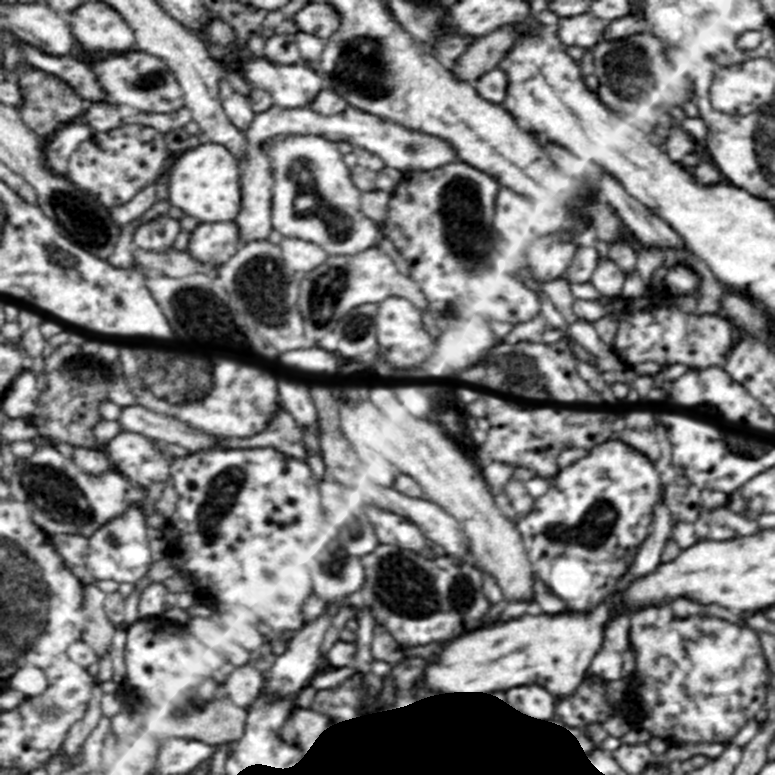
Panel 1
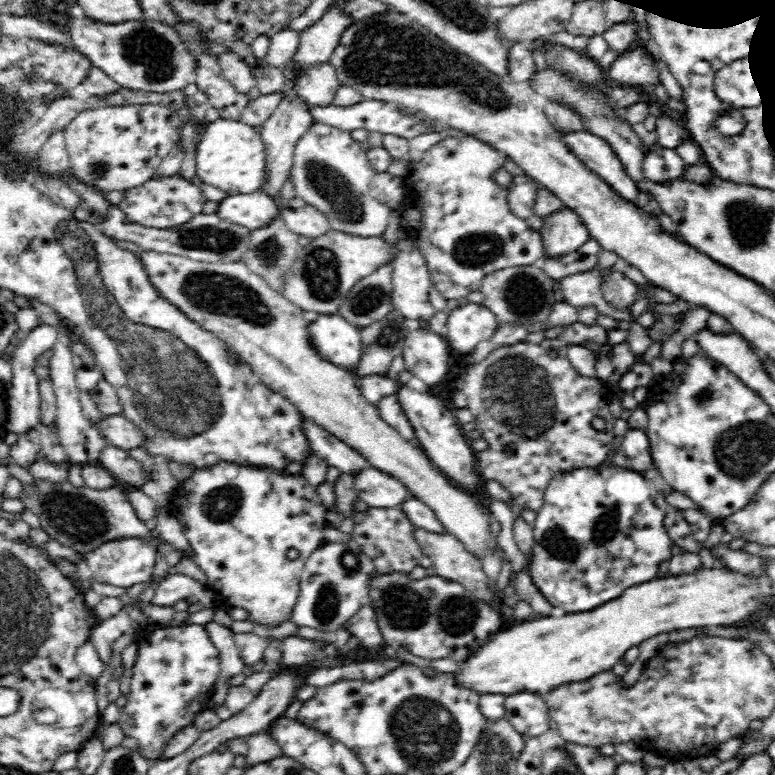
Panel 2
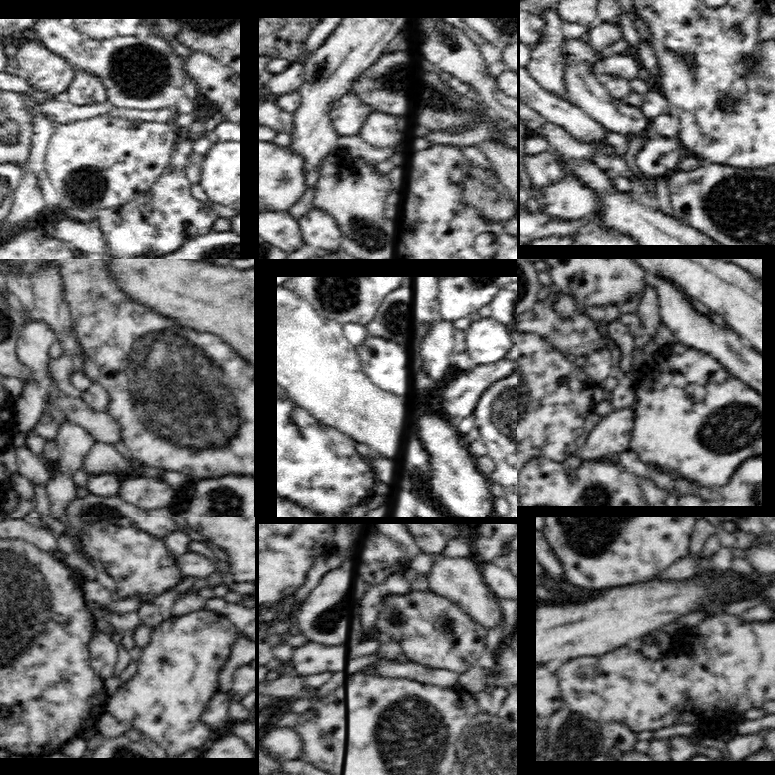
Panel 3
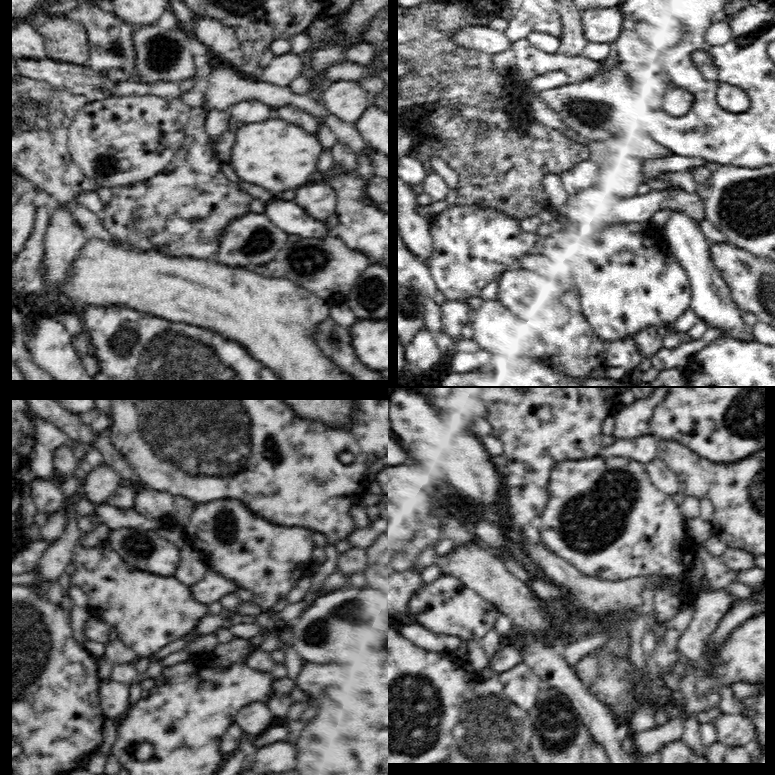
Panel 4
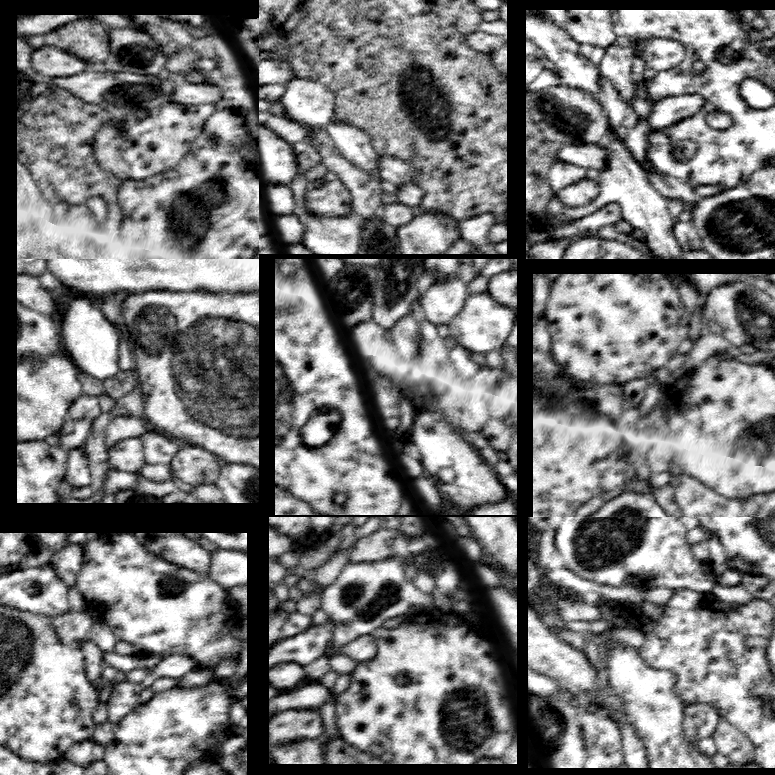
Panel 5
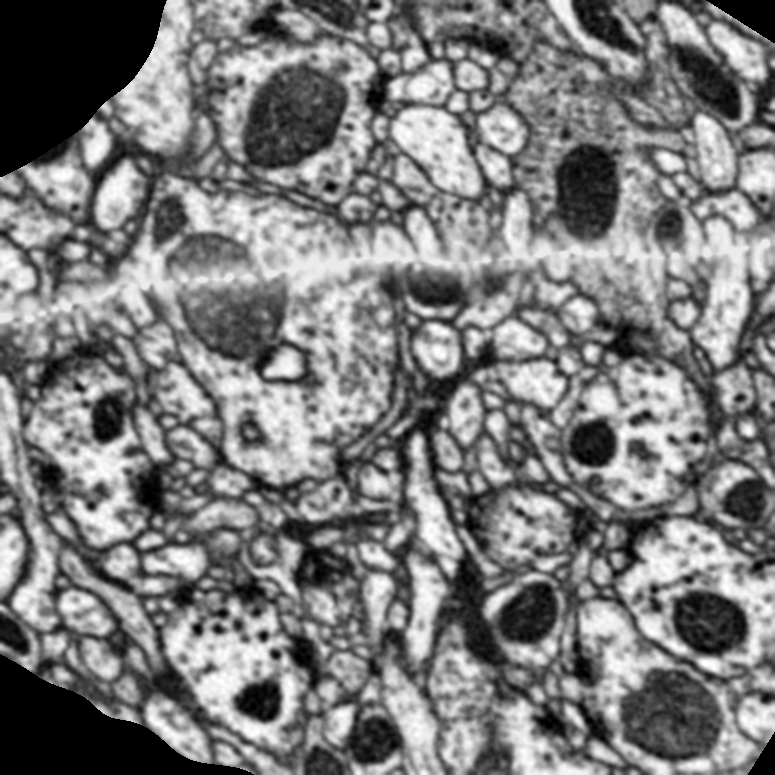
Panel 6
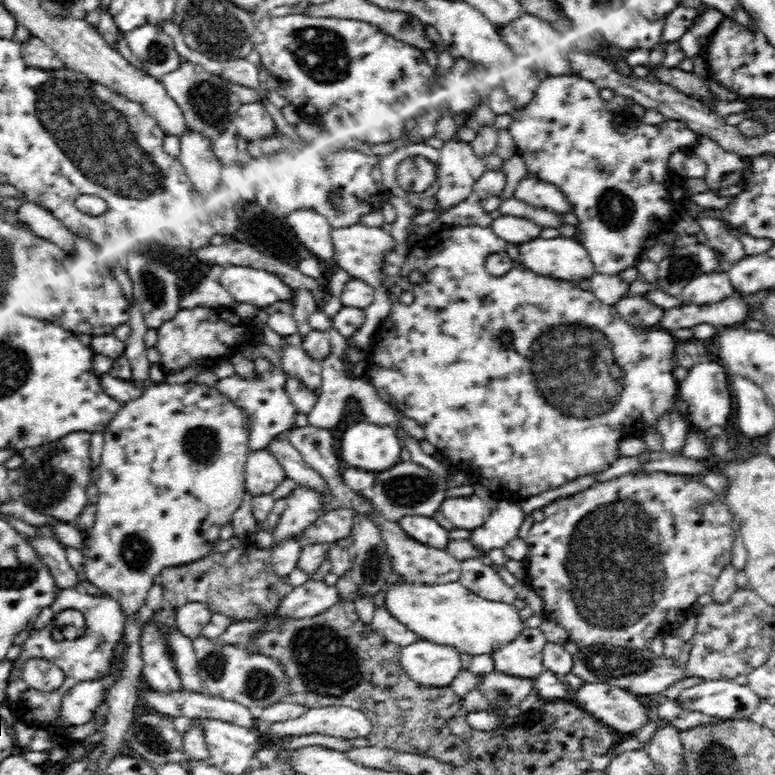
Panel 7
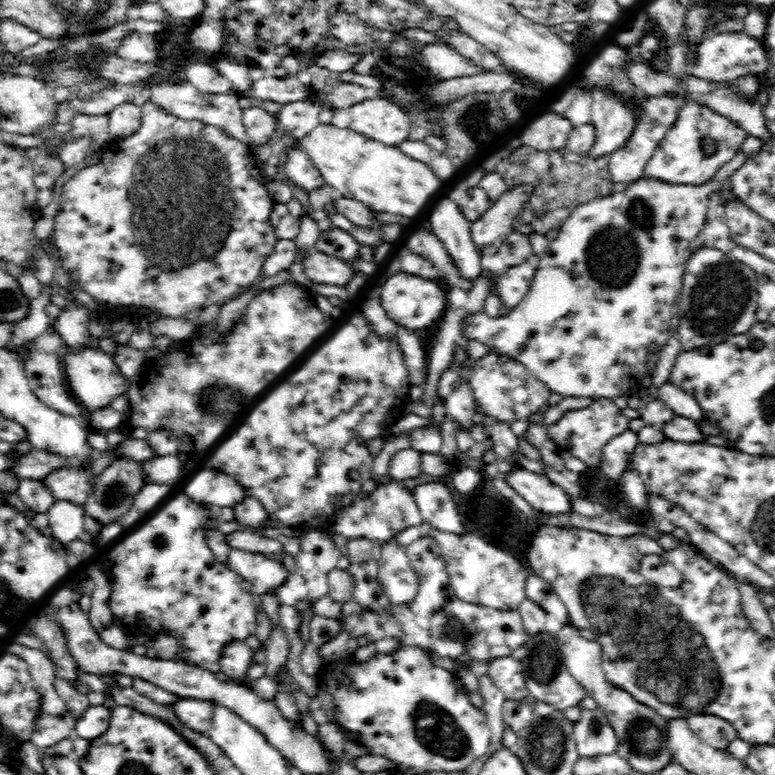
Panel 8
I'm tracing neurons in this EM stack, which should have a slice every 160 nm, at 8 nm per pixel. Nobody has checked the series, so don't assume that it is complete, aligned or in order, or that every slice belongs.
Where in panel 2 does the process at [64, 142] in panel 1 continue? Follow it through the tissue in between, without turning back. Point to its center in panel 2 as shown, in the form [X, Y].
[53, 159]

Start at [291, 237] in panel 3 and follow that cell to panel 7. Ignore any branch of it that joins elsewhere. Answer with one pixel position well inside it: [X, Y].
[425, 529]

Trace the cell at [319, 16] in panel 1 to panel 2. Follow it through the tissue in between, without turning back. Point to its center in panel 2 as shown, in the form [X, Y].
[357, 6]

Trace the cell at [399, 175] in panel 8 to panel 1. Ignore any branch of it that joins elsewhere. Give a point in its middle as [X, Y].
[205, 184]

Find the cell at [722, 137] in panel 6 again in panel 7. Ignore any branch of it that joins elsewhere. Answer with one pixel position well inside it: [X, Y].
[231, 748]

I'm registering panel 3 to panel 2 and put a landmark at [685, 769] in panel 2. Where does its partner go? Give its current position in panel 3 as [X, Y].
[701, 754]

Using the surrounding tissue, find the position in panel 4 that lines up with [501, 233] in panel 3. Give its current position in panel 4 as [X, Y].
[519, 222]

